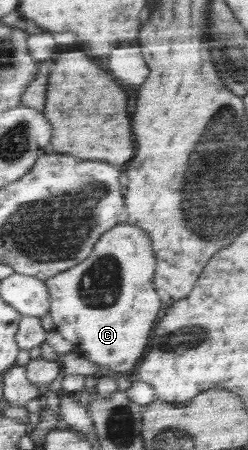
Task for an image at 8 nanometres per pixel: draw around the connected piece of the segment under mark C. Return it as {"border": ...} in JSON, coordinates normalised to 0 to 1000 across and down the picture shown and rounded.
{"border":[[[516,491],[448,504],[383,540],[379,556],[355,573],[181,624],[206,653],[198,696],[222,722],[218,733],[294,762],[294,780],[347,798],[395,811],[427,811],[484,827],[484,836],[532,829],[536,816],[565,816],[565,809],[581,807],[581,791],[597,784],[597,773],[613,771],[605,744],[629,731],[645,700],[661,700],[661,682],[677,682],[645,673],[629,642],[613,633],[621,602],[629,576],[597,522]]]}

